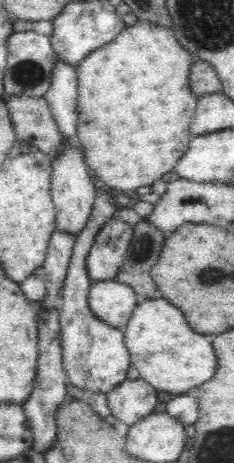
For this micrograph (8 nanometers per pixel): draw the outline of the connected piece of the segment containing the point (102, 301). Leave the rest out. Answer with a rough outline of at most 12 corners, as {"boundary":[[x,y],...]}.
{"boundary":[[116,279],[93,282],[87,300],[96,318],[124,328],[139,304]]}

